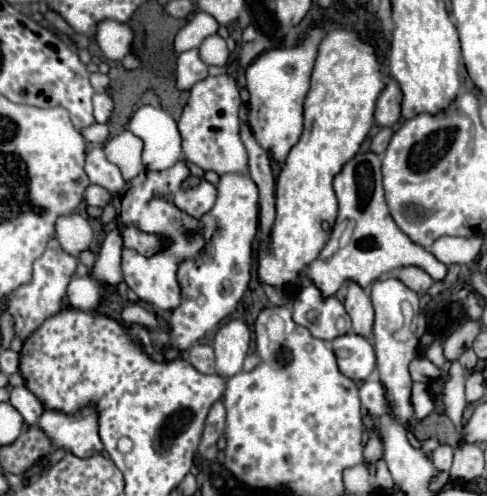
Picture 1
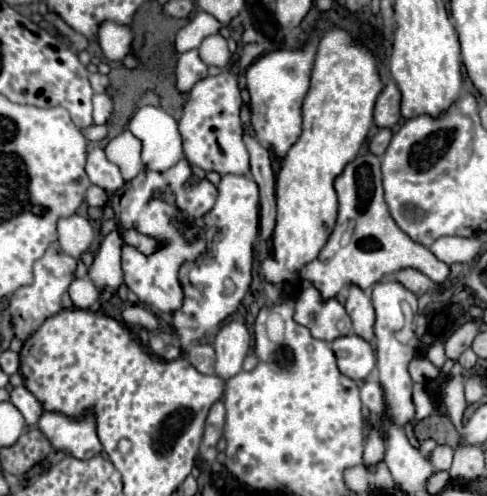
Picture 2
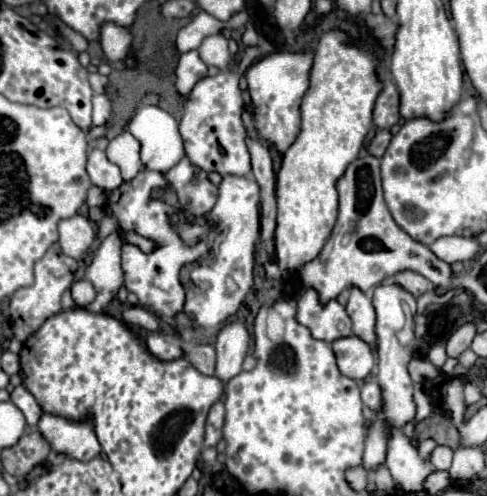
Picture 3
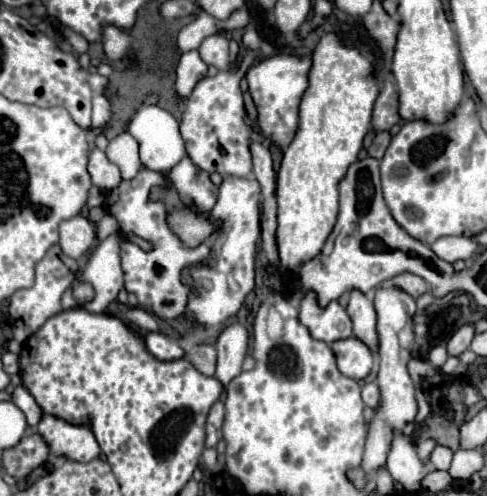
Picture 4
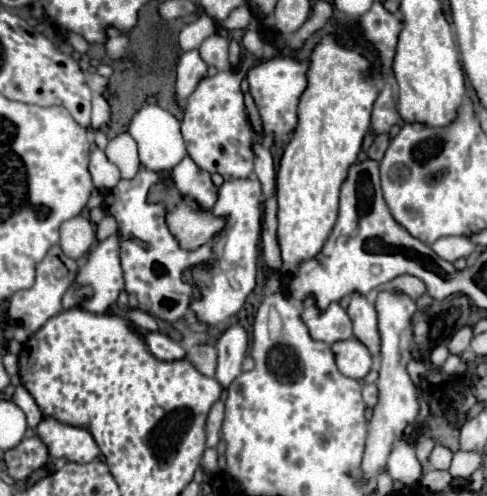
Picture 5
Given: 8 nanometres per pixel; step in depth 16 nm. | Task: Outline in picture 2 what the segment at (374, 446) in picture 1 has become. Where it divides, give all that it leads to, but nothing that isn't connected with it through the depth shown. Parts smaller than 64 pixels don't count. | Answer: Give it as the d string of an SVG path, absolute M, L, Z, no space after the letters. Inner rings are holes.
M374 424L364 448L364 466L374 466L380 460L384 460L384 440L378 426Z

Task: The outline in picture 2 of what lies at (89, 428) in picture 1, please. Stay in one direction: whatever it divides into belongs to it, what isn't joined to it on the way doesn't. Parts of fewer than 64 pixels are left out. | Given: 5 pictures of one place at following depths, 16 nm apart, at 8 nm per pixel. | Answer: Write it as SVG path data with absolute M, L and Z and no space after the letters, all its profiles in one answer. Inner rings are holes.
M84 410L80 416L44 412L38 428L46 434L54 450L64 450L76 458L92 458L102 452L96 434L96 414L92 410Z

